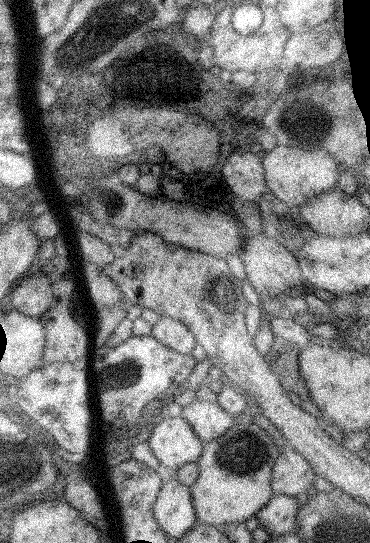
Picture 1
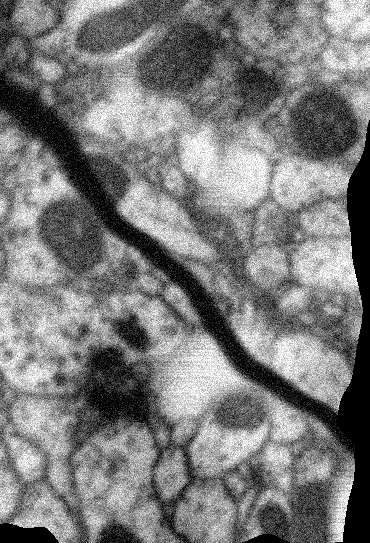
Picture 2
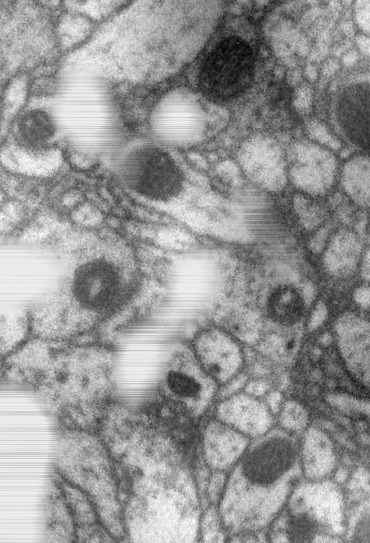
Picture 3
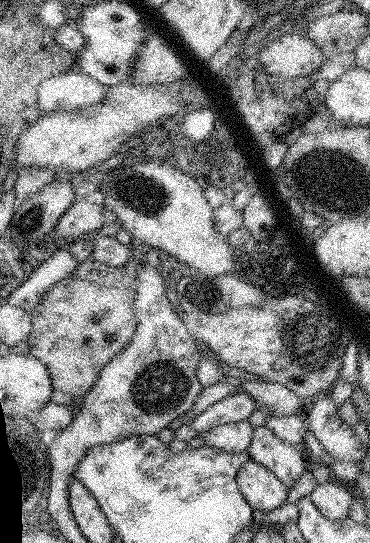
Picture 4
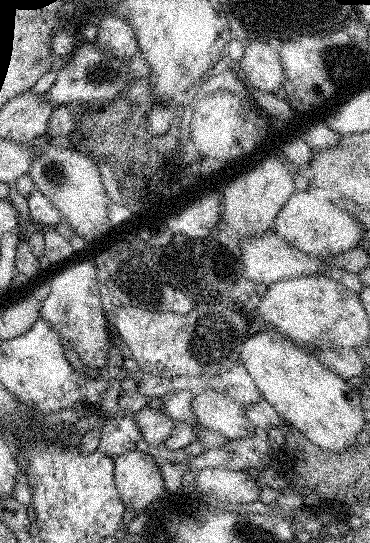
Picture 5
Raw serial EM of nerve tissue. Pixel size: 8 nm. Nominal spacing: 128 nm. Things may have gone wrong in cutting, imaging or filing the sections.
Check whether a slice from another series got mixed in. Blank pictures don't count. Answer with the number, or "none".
none

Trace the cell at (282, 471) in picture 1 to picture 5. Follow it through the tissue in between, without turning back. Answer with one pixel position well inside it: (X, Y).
(231, 487)

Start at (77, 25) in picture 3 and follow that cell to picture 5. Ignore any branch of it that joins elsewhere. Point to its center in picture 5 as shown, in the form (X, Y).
(22, 119)

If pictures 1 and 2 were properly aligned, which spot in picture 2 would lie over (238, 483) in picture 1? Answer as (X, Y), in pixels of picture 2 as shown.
(241, 429)

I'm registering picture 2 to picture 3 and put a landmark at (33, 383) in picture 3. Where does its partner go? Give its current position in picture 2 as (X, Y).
(2, 331)

